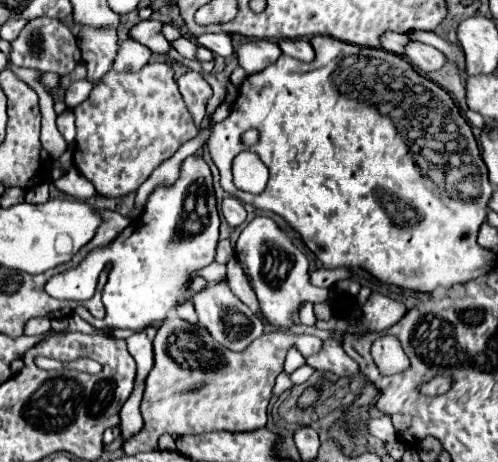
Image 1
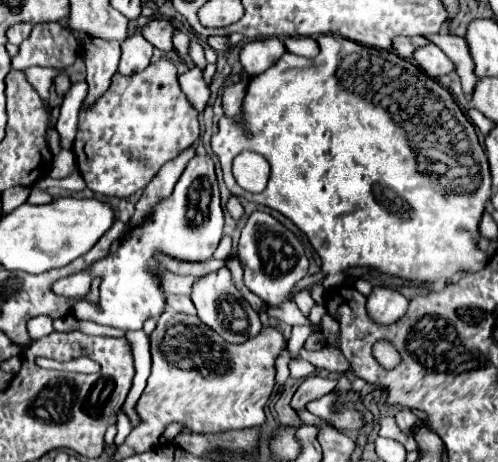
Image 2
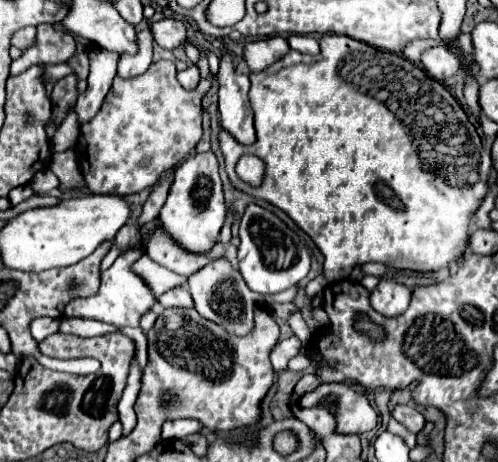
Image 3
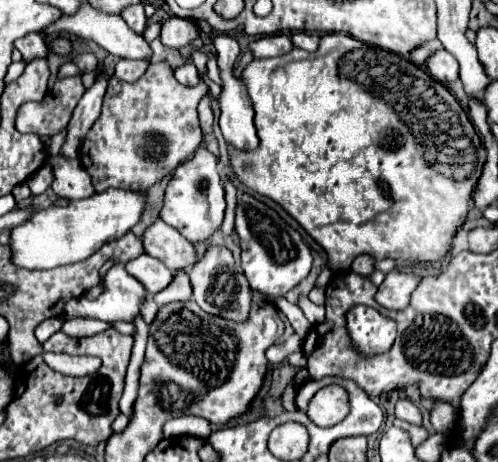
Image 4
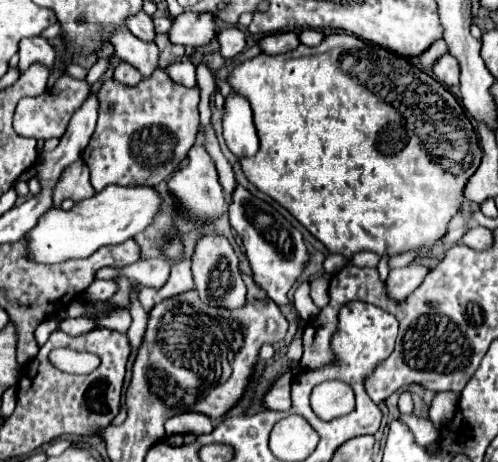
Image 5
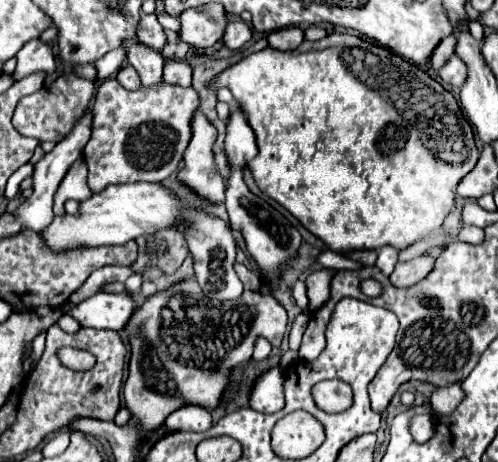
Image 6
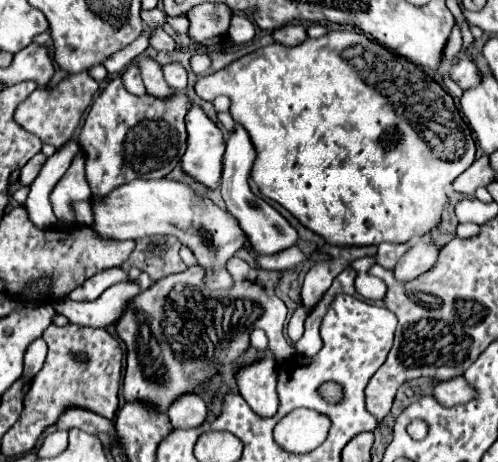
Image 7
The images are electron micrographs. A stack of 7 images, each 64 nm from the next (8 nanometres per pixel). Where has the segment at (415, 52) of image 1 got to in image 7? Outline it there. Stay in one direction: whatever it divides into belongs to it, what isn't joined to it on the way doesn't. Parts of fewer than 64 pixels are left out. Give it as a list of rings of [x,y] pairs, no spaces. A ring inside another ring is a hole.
[[[466,56],[462,58],[456,66],[452,66],[450,70],[450,78],[462,88],[462,90],[470,90],[474,86],[478,86],[482,82],[482,74],[476,68],[476,64]]]

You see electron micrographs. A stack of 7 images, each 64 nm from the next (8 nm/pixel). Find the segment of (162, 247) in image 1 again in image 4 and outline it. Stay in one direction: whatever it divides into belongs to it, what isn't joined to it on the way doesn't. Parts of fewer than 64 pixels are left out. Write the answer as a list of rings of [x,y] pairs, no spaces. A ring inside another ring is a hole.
[[[198,148],[196,154],[182,162],[174,174],[172,180],[166,186],[166,196],[164,196],[164,208],[160,212],[160,218],[174,226],[186,240],[190,242],[202,242],[206,240],[216,228],[220,228],[222,218],[224,218],[224,188],[220,182],[220,174],[216,168],[216,156],[210,154],[204,148]],[[114,264],[106,278],[104,278],[104,292],[96,300],[86,300],[82,298],[72,298],[68,300],[64,308],[66,318],[98,318],[104,322],[116,322],[116,320],[132,320],[138,310],[140,302],[146,296],[144,286],[132,278],[124,266]]]

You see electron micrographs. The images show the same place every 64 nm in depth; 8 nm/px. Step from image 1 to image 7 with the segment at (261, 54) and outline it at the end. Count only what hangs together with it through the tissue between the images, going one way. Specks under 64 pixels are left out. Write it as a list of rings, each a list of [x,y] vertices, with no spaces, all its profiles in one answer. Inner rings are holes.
[[[286,24],[278,30],[274,30],[272,36],[274,36],[276,42],[280,42],[284,46],[296,46],[296,44],[300,44],[308,38],[304,24]]]

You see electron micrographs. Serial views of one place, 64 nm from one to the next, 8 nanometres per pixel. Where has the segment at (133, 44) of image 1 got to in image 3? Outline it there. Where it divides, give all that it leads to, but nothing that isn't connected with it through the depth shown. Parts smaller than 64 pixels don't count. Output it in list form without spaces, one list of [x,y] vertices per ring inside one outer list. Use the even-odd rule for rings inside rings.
[[[148,26],[138,30],[138,40],[140,40],[140,52],[136,56],[122,56],[118,62],[118,76],[120,78],[140,76],[152,64],[154,44],[152,30]]]

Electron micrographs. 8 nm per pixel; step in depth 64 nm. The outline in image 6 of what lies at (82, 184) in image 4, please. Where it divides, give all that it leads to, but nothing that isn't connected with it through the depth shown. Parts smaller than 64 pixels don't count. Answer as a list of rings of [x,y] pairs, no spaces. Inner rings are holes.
[[[76,160],[72,164],[72,168],[68,170],[68,174],[64,176],[64,180],[60,182],[56,194],[54,194],[54,214],[56,216],[64,216],[64,202],[74,198],[78,202],[88,200],[92,196],[88,184],[86,184],[86,164],[84,160]]]

